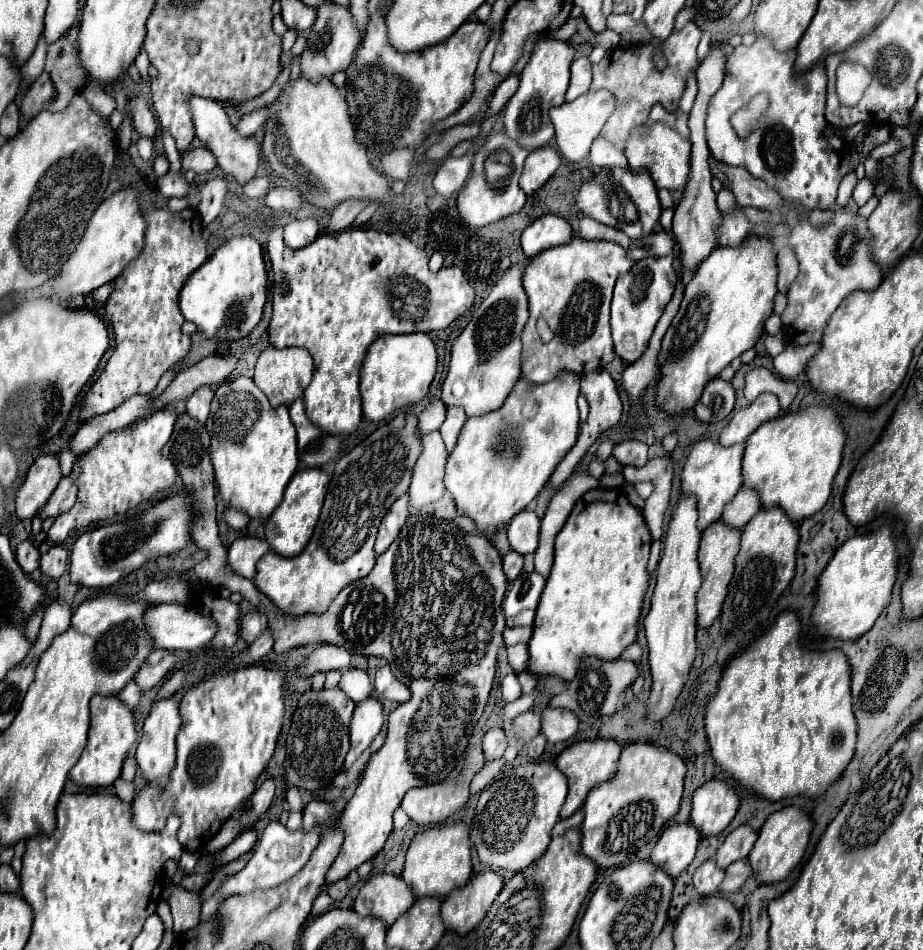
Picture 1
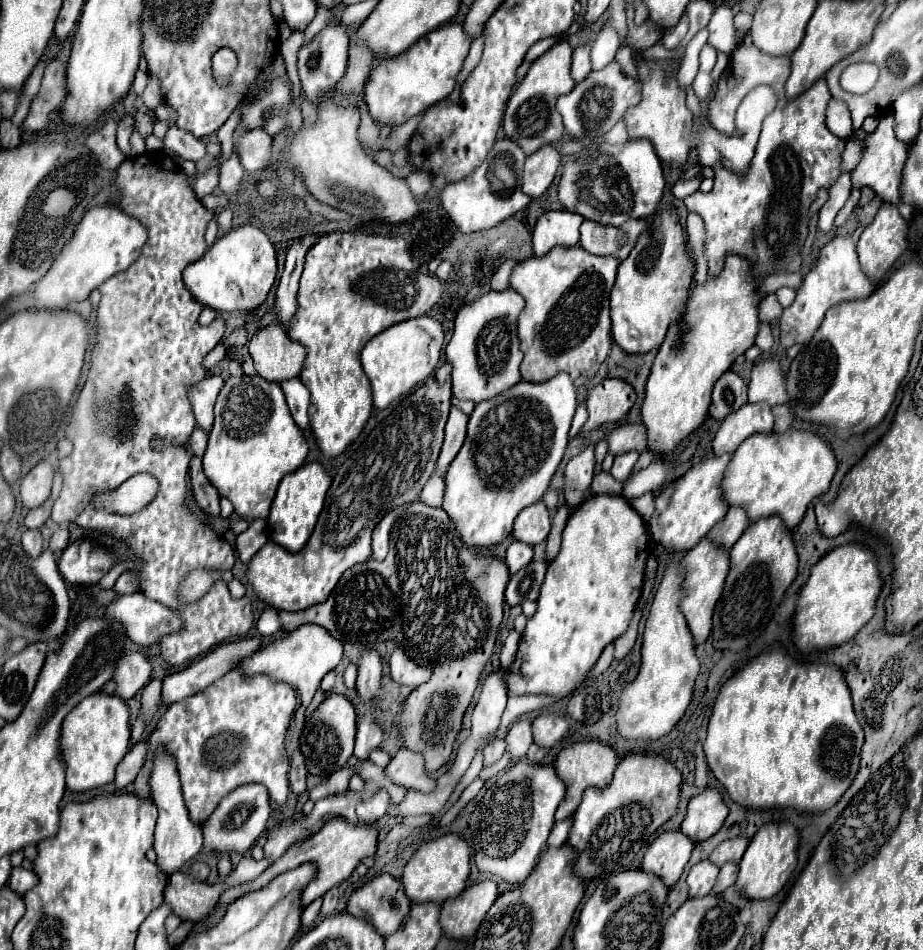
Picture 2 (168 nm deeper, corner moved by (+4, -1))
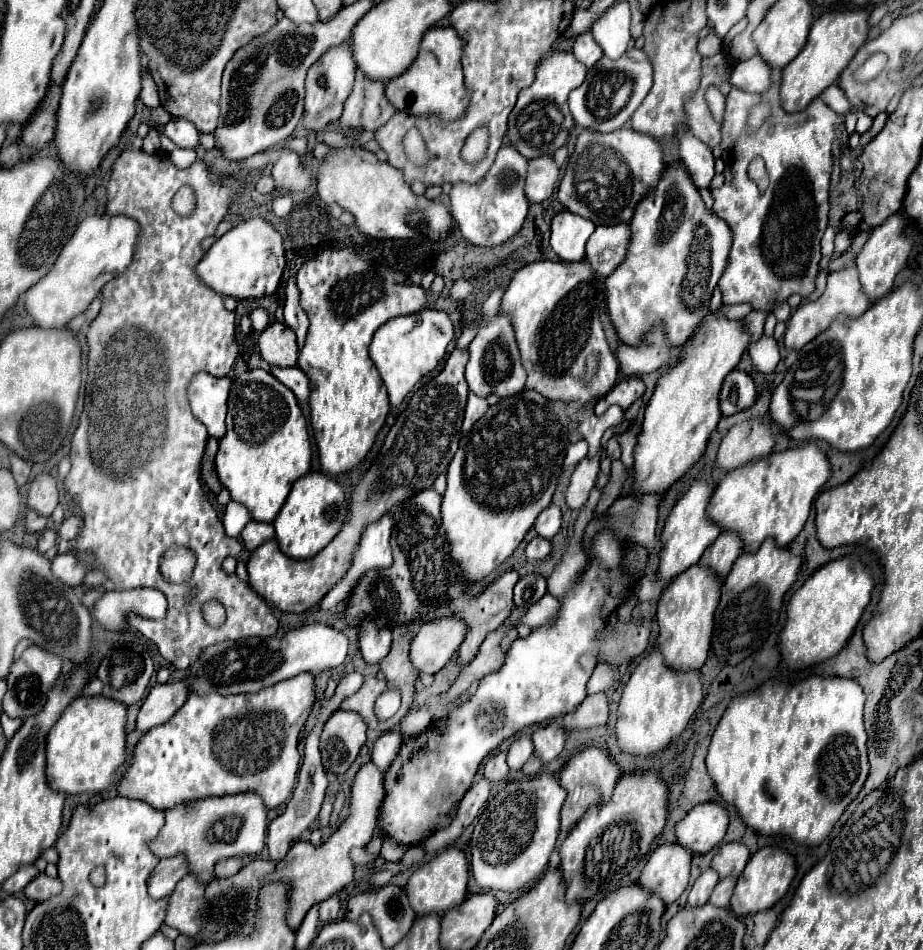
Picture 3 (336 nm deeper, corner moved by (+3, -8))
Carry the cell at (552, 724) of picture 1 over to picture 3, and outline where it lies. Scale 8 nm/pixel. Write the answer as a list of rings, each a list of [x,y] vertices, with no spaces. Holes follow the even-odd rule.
[[[550,723],[546,727],[540,727],[538,731],[534,731],[532,735],[532,743],[534,743],[534,753],[544,761],[550,763],[552,759],[556,759],[564,747],[566,735],[564,729],[558,723]]]

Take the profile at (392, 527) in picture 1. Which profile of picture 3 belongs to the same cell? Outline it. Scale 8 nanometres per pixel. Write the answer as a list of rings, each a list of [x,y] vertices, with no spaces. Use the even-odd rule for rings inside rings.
[[[384,515],[378,523],[372,523],[362,533],[362,539],[358,543],[358,549],[354,553],[354,561],[350,571],[344,575],[344,579],[320,601],[316,611],[320,615],[330,615],[328,611],[334,609],[352,589],[352,583],[356,583],[366,571],[370,569],[388,569],[392,565],[392,551],[390,551],[390,533],[392,533],[392,517]]]

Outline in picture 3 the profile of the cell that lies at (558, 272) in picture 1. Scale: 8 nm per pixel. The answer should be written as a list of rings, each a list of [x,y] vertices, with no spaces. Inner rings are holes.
[[[534,261],[522,269],[518,269],[502,297],[500,311],[512,315],[512,325],[516,333],[516,343],[522,355],[522,365],[528,371],[526,389],[532,389],[546,399],[558,401],[578,401],[588,403],[596,395],[604,395],[616,381],[618,363],[610,353],[604,327],[600,323],[600,305],[604,301],[604,277],[598,277],[590,263],[564,263],[564,261]],[[588,355],[596,355],[598,369],[592,377],[586,377],[586,359]]]

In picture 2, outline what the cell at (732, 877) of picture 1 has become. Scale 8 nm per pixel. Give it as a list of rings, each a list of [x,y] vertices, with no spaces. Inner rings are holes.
[[[723,864],[721,872],[717,876],[717,882],[713,886],[713,894],[721,894],[729,886],[733,886],[737,880],[737,864]]]

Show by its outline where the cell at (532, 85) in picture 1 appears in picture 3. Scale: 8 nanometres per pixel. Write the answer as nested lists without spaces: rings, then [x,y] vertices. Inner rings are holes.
[[[552,51],[548,57],[544,57],[536,69],[534,83],[520,91],[518,103],[512,109],[510,121],[508,121],[508,139],[512,147],[520,151],[528,161],[536,159],[540,155],[554,155],[568,139],[570,129],[574,127],[574,121],[568,111],[568,93],[582,85],[586,77],[586,67],[574,59],[570,51]]]

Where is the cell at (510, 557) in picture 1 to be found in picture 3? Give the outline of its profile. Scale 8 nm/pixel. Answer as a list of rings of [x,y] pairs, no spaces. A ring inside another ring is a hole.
[[[534,537],[534,539],[526,545],[526,549],[524,549],[526,561],[540,561],[540,559],[544,559],[548,553],[550,553],[550,541],[548,541],[548,539],[540,539],[540,537]]]

